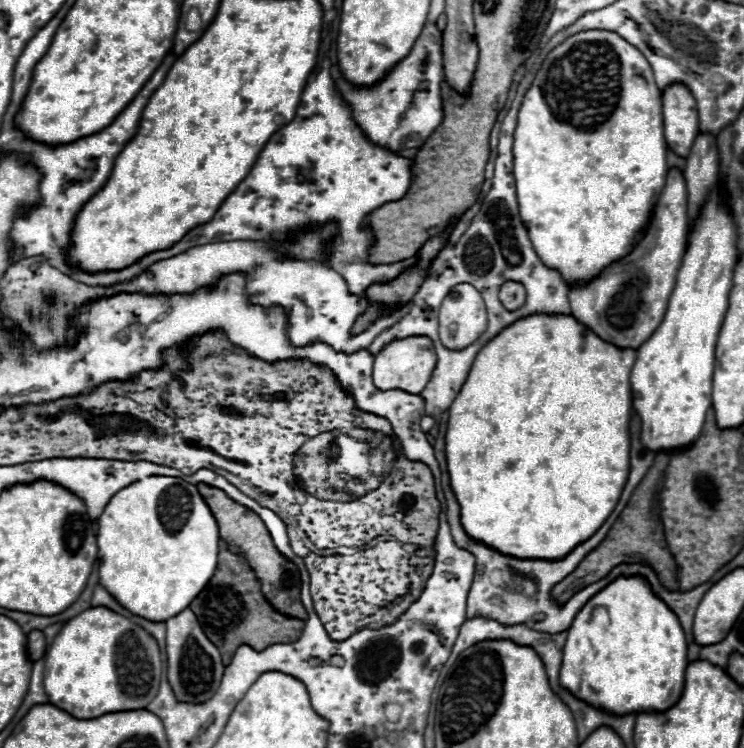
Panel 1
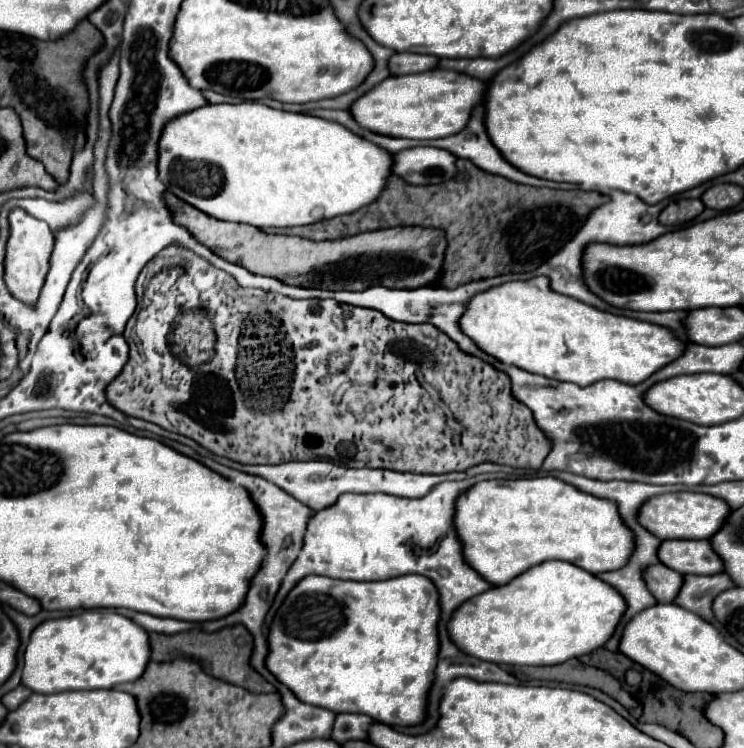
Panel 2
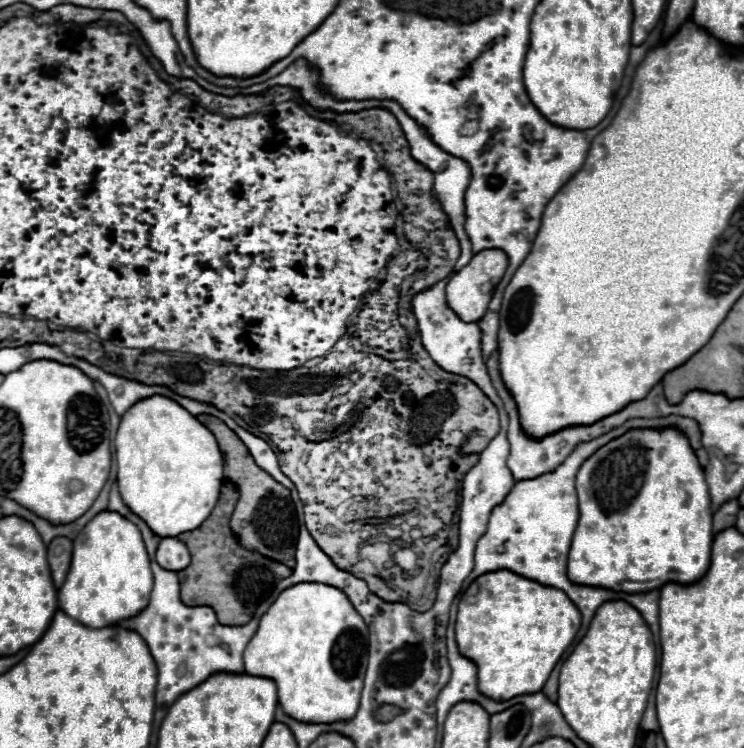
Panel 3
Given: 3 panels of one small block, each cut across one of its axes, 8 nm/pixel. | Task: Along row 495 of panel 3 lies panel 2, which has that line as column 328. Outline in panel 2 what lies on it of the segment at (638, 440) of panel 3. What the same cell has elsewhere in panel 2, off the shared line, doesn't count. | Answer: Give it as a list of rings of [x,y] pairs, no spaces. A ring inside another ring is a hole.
[[[406,574],[382,582],[348,582],[348,580],[334,580],[326,576],[306,576],[300,580],[280,610],[274,616],[268,644],[270,644],[270,654],[266,658],[266,666],[274,672],[274,676],[286,684],[300,700],[306,700],[308,704],[332,710],[338,713],[358,713],[374,716],[374,720],[388,724],[388,726],[416,726],[424,722],[426,718],[426,708],[428,708],[428,692],[430,684],[434,682],[434,664],[438,658],[438,620],[440,620],[440,594],[436,592],[438,588],[420,574]]]

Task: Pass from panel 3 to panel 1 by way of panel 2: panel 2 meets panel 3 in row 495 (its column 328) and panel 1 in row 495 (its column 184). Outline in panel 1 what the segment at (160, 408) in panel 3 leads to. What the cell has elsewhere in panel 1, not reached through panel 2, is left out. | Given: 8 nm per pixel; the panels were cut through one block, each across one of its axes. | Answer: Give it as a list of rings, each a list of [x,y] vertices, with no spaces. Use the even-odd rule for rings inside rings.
[[[148,476],[112,496],[98,518],[100,584],[132,614],[166,622],[182,612],[214,576],[218,522],[198,488],[174,476]]]

